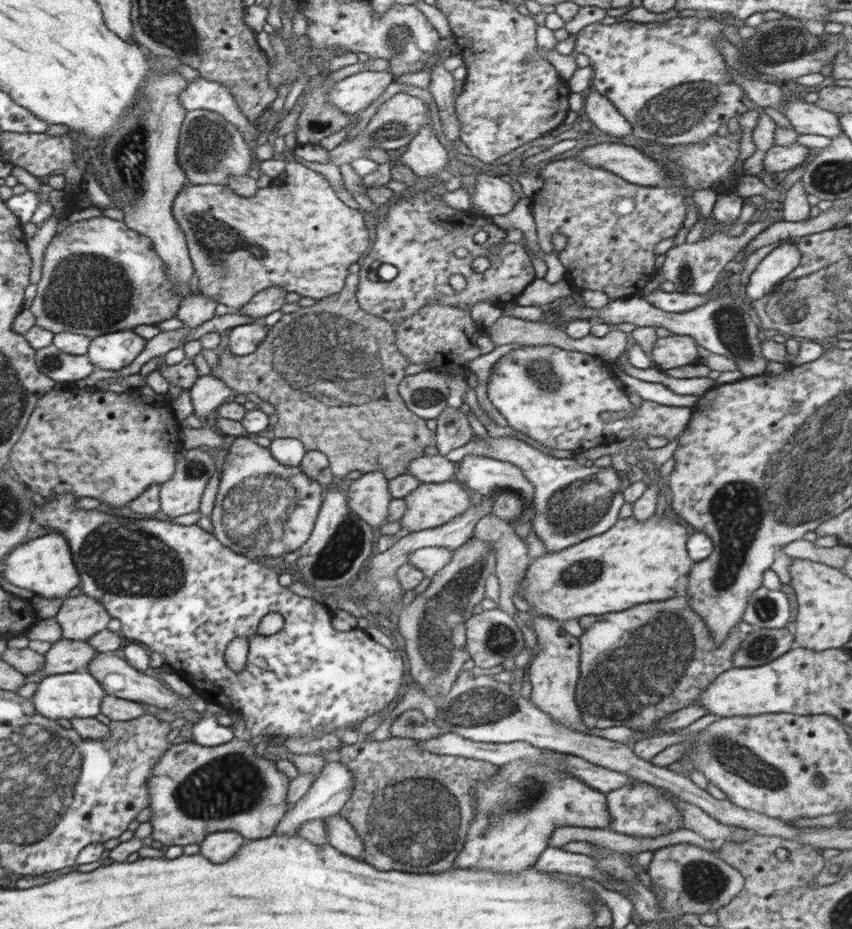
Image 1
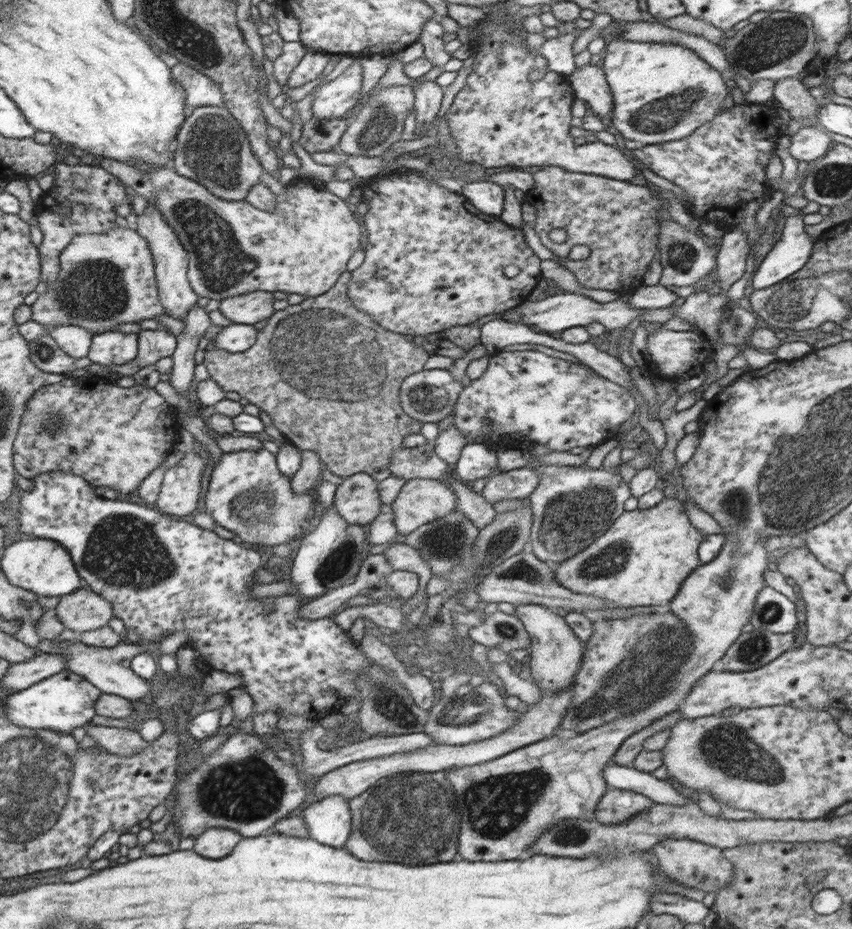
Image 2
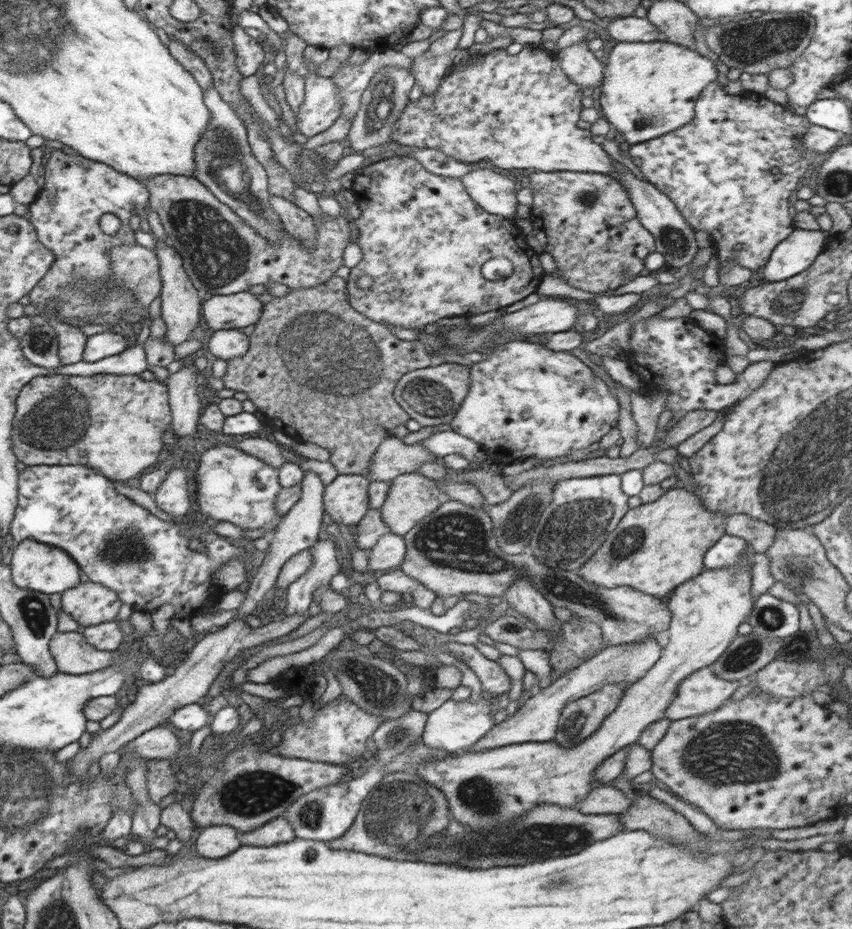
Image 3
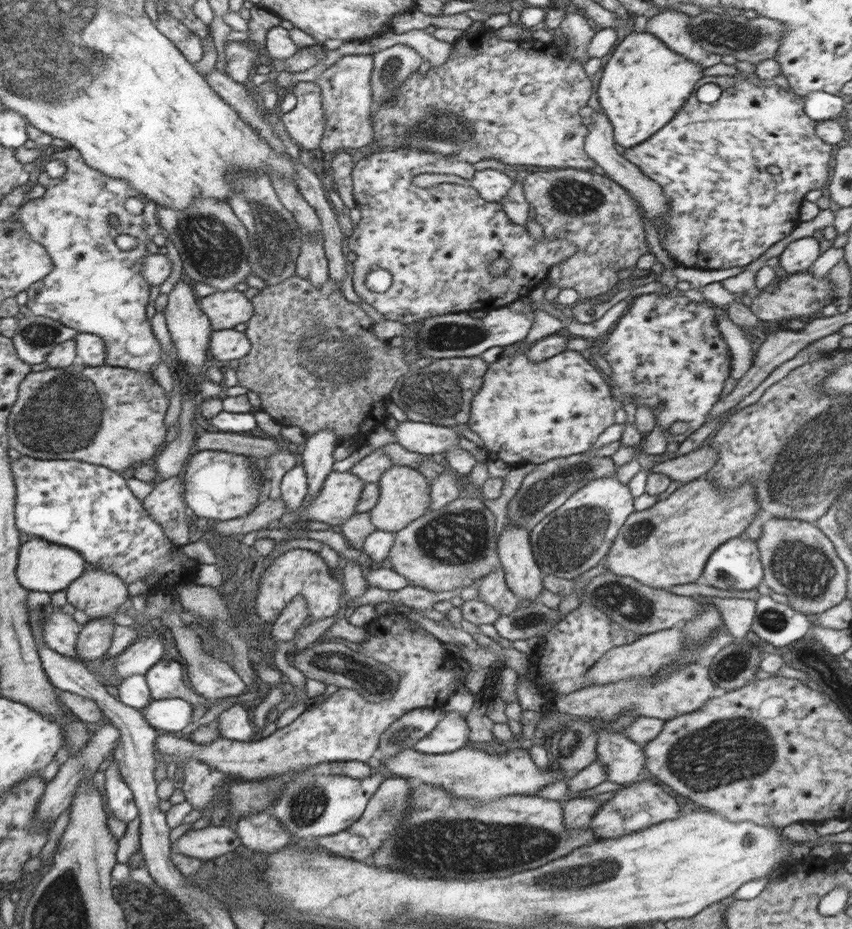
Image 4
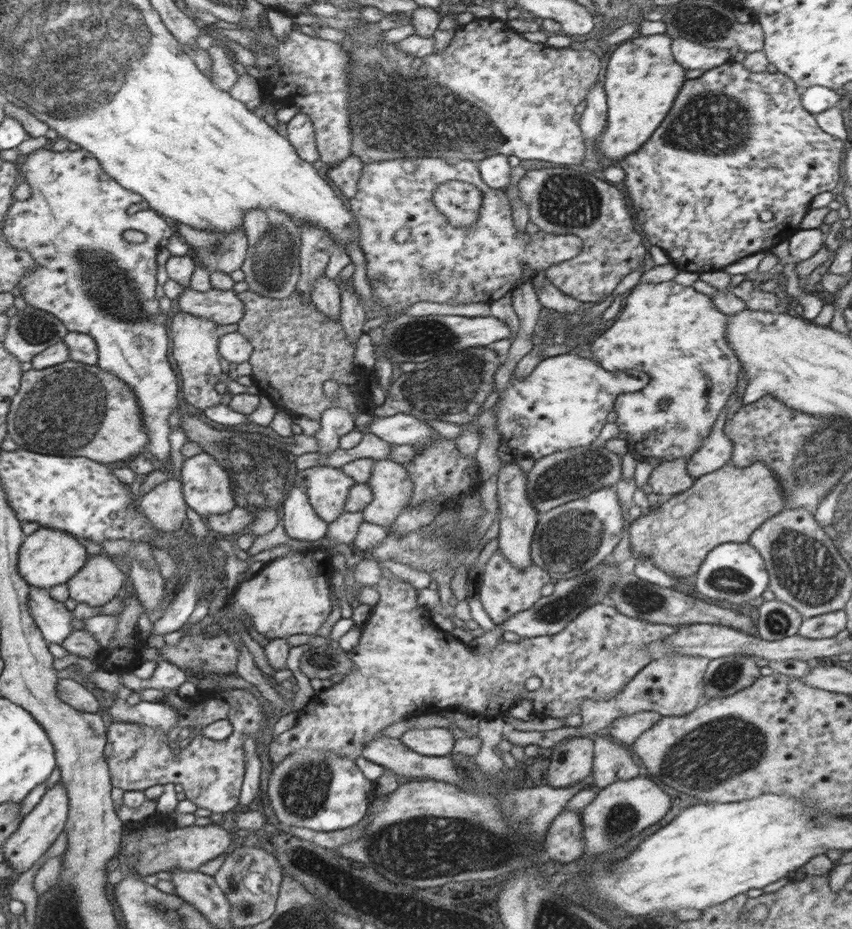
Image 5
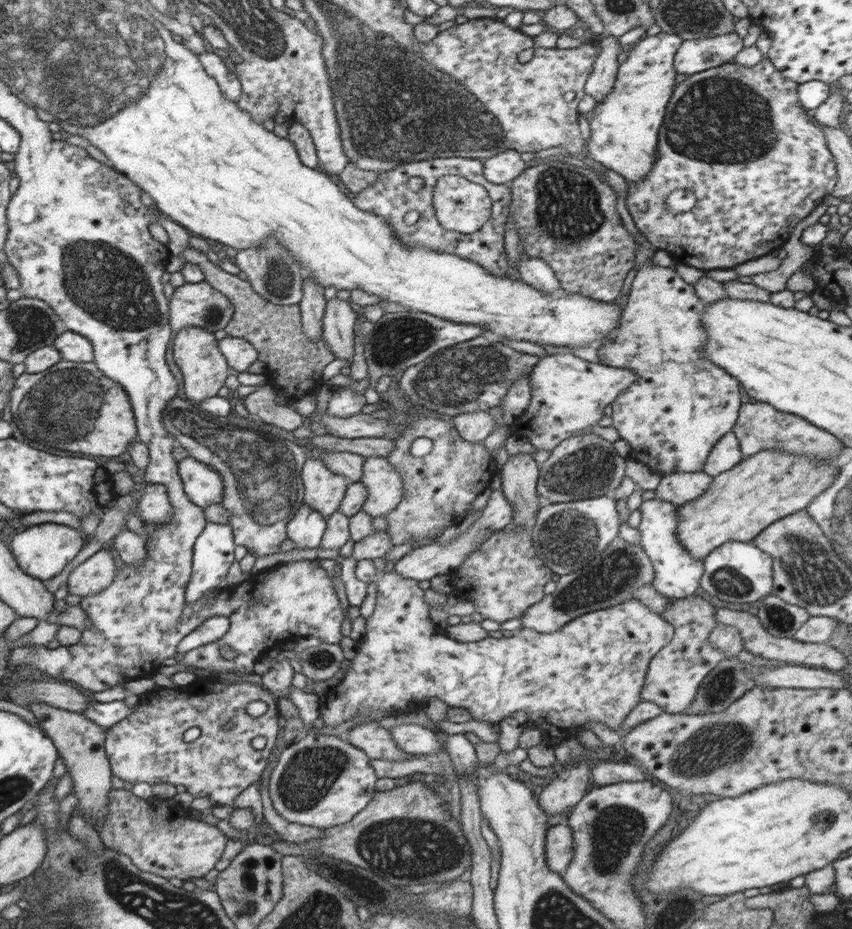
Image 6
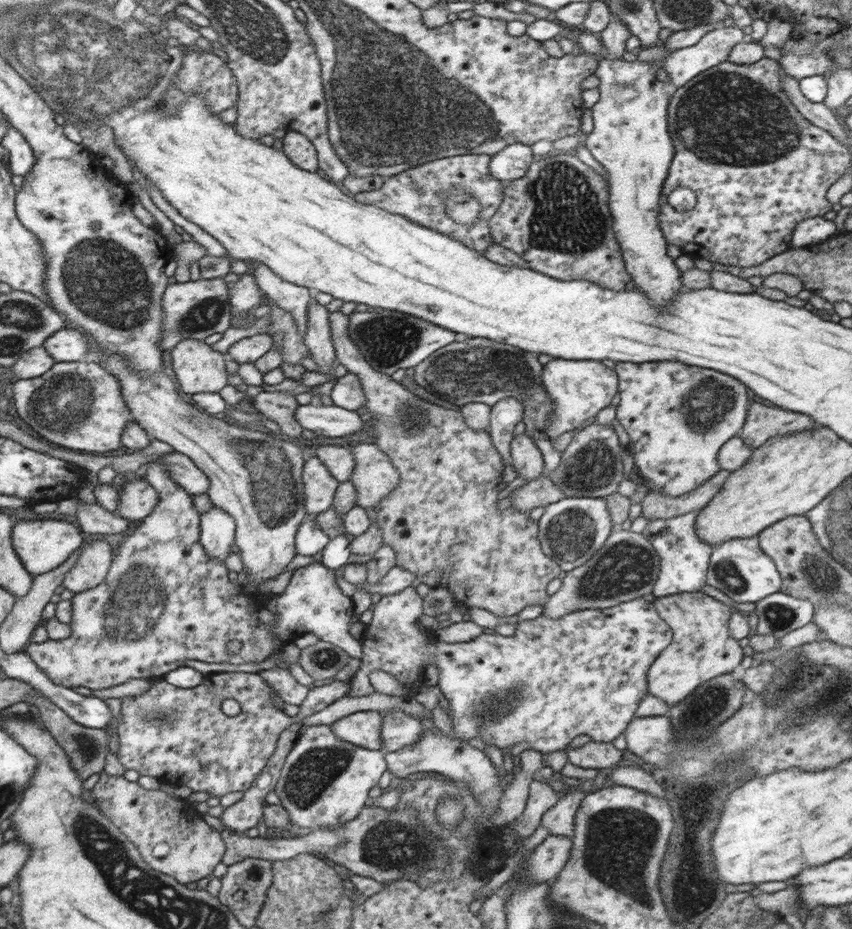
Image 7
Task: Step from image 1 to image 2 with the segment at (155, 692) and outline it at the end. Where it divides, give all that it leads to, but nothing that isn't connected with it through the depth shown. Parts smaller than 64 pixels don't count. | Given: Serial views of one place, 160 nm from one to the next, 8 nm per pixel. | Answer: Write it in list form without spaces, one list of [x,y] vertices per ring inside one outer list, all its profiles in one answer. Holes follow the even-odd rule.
[[[42,639],[38,643],[38,650],[42,653],[58,653],[66,659],[66,670],[89,679],[103,693],[115,694],[128,700],[141,700],[146,697],[152,698],[152,688],[149,679],[140,678],[131,670],[131,661],[143,648],[136,643],[118,643],[112,648],[93,647],[79,640],[58,641],[58,639]]]

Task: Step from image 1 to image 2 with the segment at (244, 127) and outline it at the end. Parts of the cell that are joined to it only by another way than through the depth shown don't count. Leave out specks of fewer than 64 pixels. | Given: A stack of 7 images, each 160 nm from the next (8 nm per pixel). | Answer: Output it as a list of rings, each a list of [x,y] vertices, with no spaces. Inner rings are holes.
[[[179,62],[171,69],[173,81],[185,92],[187,106],[225,106],[220,87],[210,77],[183,62]]]

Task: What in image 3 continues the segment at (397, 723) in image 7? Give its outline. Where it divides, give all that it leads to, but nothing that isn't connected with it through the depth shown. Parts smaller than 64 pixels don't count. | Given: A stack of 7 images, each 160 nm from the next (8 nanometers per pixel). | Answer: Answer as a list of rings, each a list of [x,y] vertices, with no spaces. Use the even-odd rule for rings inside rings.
[[[483,694],[477,703],[472,703],[468,699],[466,701],[448,699],[436,710],[428,712],[420,741],[428,748],[442,749],[451,753],[462,749],[467,750],[495,725],[493,714],[494,709],[490,705],[488,695]]]

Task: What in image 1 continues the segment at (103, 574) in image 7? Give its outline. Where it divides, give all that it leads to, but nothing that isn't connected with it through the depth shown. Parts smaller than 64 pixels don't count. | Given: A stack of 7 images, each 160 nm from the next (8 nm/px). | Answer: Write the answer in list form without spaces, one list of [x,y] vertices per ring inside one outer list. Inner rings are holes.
[[[82,593],[66,598],[55,619],[64,639],[88,641],[109,624],[108,613],[103,603]]]

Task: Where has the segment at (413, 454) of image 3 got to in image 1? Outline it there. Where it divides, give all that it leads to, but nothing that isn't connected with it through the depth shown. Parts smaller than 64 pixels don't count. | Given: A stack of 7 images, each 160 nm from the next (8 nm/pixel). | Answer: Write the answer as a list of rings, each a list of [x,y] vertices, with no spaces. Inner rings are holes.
[[[442,455],[424,456],[414,459],[408,465],[407,472],[415,476],[421,483],[440,483],[452,480],[456,474],[457,463],[451,462]]]

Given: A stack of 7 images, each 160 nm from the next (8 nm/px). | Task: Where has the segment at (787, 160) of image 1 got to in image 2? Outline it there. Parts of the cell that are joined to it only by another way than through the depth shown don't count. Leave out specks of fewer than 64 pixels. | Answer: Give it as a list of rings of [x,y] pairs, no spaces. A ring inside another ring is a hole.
[[[803,126],[791,137],[788,154],[794,160],[809,163],[824,156],[832,144],[830,132],[826,129]]]

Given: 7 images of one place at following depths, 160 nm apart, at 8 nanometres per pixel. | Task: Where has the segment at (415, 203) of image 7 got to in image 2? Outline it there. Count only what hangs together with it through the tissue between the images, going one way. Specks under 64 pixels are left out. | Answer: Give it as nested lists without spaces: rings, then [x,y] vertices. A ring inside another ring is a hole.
[[[392,172],[386,175],[379,173],[377,176],[370,178],[370,182],[363,184],[361,188],[364,193],[362,202],[366,202],[369,206],[368,211],[363,215],[364,226],[366,226],[366,230],[368,231],[368,241],[364,248],[365,259],[362,265],[350,272],[351,279],[348,296],[358,310],[369,314],[374,319],[374,322],[377,322],[382,328],[416,340],[422,338],[424,335],[438,333],[456,326],[468,325],[487,314],[504,313],[515,306],[522,305],[528,300],[531,292],[541,280],[542,276],[539,267],[541,260],[526,243],[522,228],[512,227],[498,216],[480,212],[464,195],[454,193],[440,187],[434,182],[427,181],[421,174],[404,172],[399,172],[398,174]],[[510,264],[515,264],[518,268],[522,269],[512,278],[506,277],[503,273],[504,268],[510,266]],[[380,269],[387,270],[384,277],[376,277],[376,271]]]

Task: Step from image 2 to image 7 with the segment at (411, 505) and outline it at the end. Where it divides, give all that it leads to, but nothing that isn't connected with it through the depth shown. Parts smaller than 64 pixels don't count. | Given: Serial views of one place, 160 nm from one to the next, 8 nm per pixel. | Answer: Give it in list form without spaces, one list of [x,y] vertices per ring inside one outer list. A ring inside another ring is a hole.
[[[364,442],[351,447],[354,470],[350,481],[357,488],[356,504],[369,511],[389,496],[400,482],[398,470],[376,444]]]

